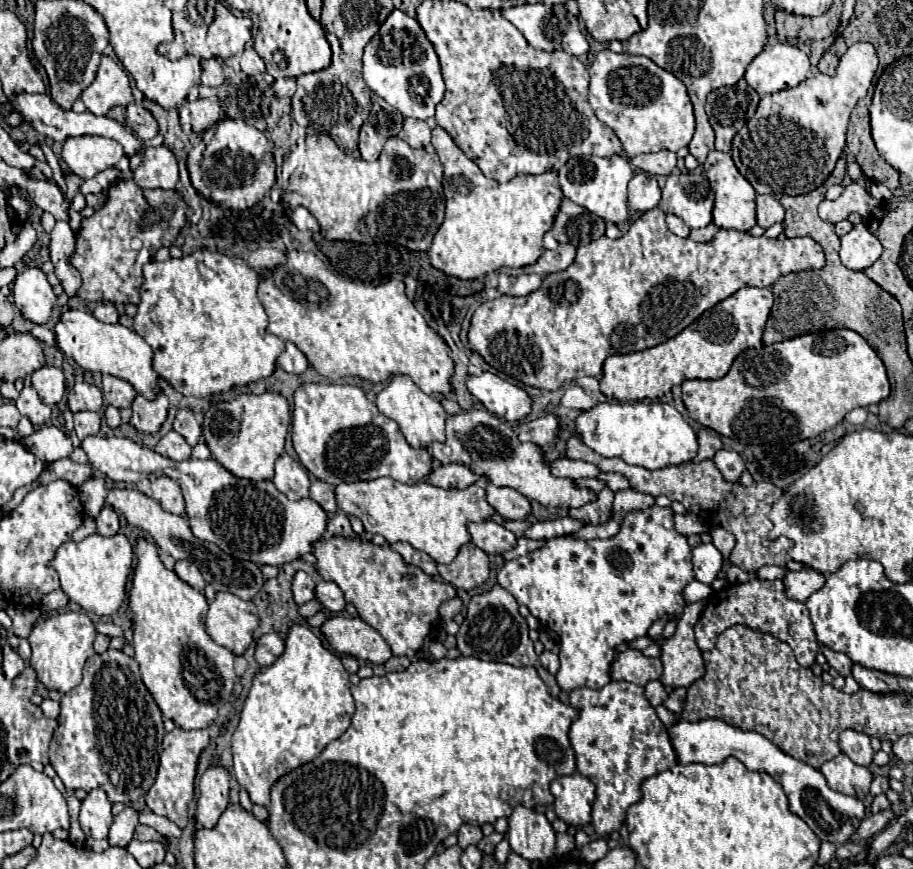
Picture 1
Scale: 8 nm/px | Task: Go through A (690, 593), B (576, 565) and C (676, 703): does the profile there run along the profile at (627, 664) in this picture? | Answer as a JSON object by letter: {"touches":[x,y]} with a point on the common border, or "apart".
{"A":"apart","B":{"touches":[611,667]},"C":"apart"}

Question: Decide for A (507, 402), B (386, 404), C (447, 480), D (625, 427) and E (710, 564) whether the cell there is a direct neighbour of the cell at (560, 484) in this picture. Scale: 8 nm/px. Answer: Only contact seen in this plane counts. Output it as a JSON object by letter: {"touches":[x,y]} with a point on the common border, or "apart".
{"A":{"touches":[497,415]},"B":{"touches":[444,432]},"C":{"touches":[464,464]},"D":"apart","E":"apart"}

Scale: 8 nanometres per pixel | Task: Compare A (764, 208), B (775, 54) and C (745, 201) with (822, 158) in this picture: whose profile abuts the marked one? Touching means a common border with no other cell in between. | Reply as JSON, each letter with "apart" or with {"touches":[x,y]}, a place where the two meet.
{"A":{"touches":[768,194]},"B":{"touches":[788,87]},"C":{"touches":[741,174]}}

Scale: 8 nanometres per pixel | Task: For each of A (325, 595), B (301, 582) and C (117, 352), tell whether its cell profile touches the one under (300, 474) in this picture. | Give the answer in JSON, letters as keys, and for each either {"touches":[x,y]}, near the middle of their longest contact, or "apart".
{"A":"apart","B":"apart","C":"apart"}

